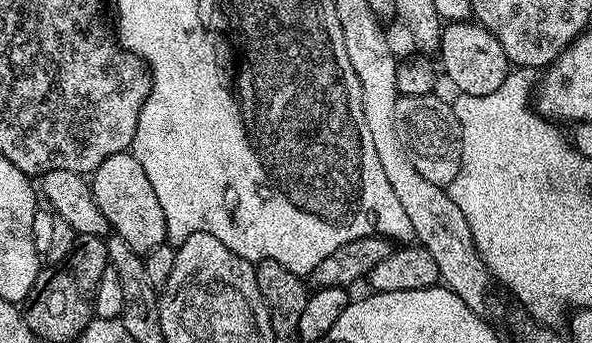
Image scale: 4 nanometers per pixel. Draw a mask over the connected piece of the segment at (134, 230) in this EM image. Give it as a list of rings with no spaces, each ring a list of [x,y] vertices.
[[[132,151],[111,154],[91,173],[91,187],[99,210],[103,210],[103,218],[107,218],[110,229],[123,238],[131,250],[144,254],[166,243],[163,208],[159,206],[159,198],[155,198],[155,190],[147,179],[147,170],[139,166]]]

